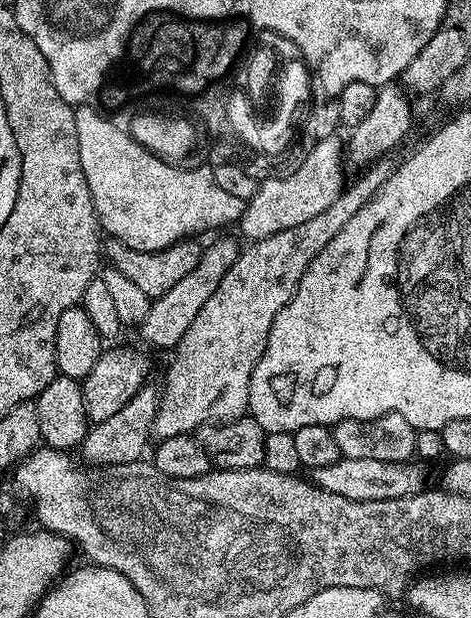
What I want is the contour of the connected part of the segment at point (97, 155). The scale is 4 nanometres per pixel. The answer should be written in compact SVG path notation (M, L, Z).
M87 104L75 109L76 140L80 144L80 168L84 168L84 180L88 180L99 227L110 238L140 252L156 252L183 238L202 236L198 234L241 219L244 199L224 192L209 165L195 170L173 166L145 150L129 129L121 130L112 119L105 118L110 116L94 108Z

